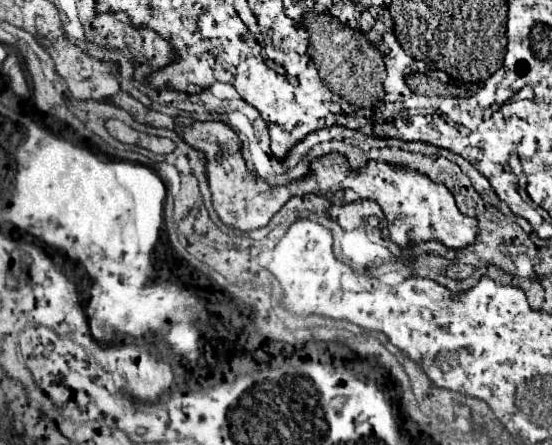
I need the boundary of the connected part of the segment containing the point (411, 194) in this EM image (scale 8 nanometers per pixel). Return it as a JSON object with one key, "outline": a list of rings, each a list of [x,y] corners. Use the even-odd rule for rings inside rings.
{"outline":[[[367,160],[363,168],[355,170],[355,174],[365,174],[367,190],[377,190],[377,204],[383,208],[391,224],[409,225],[410,242],[419,243],[430,238],[437,238],[447,248],[463,248],[475,240],[477,220],[463,216],[457,210],[453,194],[443,184],[435,184],[427,176],[411,168],[403,168],[399,164],[377,162],[377,160]]]}

